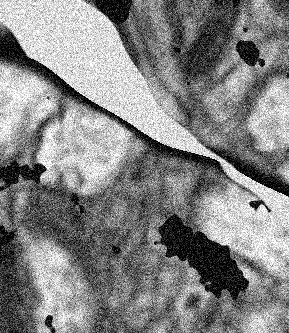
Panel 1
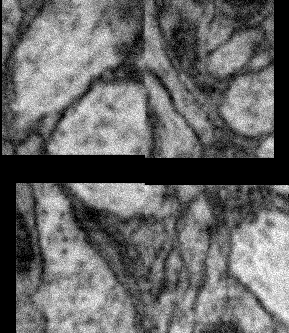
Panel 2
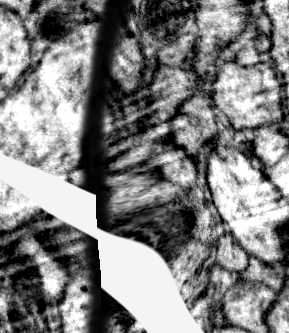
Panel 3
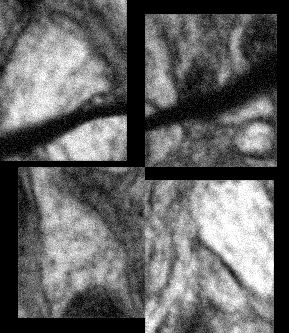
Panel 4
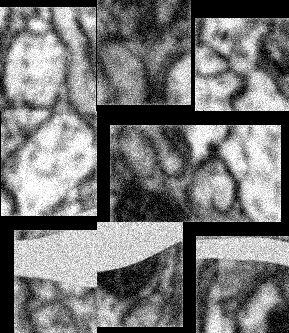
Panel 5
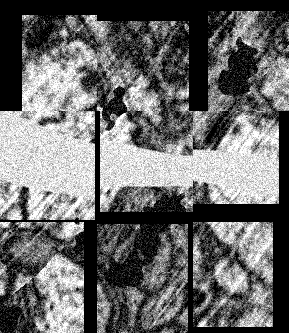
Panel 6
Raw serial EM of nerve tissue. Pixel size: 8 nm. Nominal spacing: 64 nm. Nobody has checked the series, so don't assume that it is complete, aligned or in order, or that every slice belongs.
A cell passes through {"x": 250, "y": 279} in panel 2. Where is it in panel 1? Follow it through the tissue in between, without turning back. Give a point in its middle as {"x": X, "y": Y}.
{"x": 243, "y": 214}

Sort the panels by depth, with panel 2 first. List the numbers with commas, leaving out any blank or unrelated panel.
2, 4, 1, 6, 3, 5

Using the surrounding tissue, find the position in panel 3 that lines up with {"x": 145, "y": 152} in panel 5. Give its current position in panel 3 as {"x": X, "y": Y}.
{"x": 158, "y": 153}

